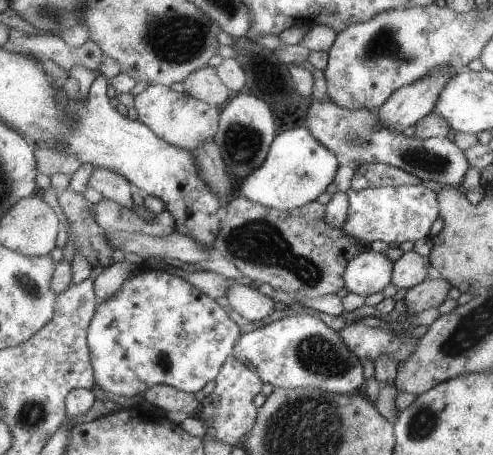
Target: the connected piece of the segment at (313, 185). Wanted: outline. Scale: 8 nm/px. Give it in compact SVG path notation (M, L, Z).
M307 125L284 131L272 143L269 157L247 179L237 182L237 194L265 207L297 210L318 200L333 183L341 159L325 147Z

